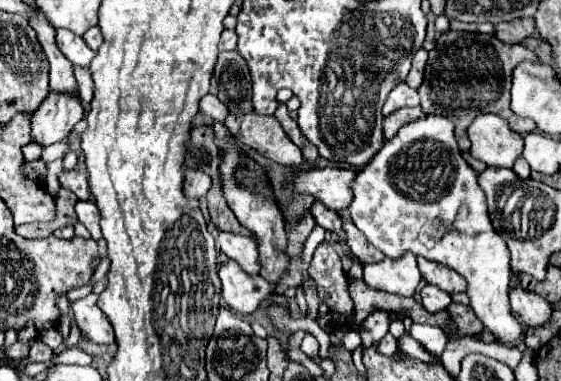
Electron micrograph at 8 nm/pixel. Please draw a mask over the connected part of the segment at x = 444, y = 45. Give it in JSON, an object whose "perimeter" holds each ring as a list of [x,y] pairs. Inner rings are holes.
{"perimeter":[[[448,30],[440,34],[434,50],[430,50],[424,82],[418,90],[420,106],[426,114],[440,114],[456,124],[456,140],[460,150],[470,148],[466,130],[472,120],[482,114],[502,116],[510,122],[514,132],[534,132],[536,124],[532,124],[532,120],[520,118],[510,110],[512,70],[522,60],[536,60],[536,54],[522,44],[502,44],[494,34]]]}

